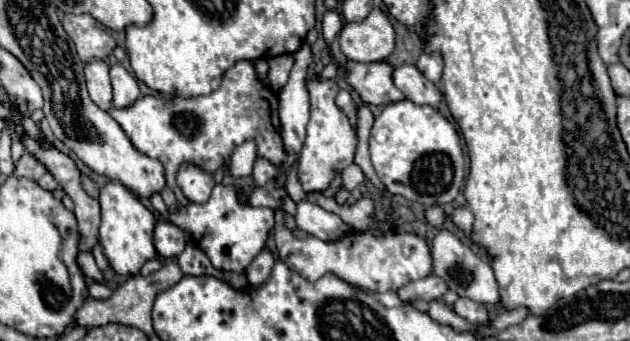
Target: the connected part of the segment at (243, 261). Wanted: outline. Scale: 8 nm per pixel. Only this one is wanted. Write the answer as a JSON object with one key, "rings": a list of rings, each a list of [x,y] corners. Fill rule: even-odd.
{"rings":[[[215,184],[205,204],[191,202],[189,208],[185,206],[181,210],[169,210],[169,222],[173,222],[177,228],[185,232],[191,232],[193,240],[201,250],[205,250],[215,268],[237,272],[245,272],[249,262],[253,262],[253,258],[265,248],[267,236],[275,224],[273,210],[243,206],[237,200],[235,186],[223,184]]]}

